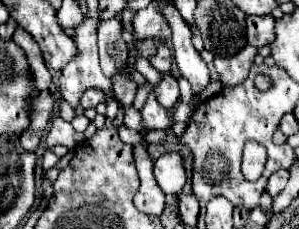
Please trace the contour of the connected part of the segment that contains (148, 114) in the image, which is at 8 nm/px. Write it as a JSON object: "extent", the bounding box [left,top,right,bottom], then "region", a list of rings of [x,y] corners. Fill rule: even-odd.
{"extent":[140,91,172,129],"region":[[[154,91],[146,99],[146,103],[140,113],[142,113],[142,119],[146,121],[146,127],[148,129],[168,129],[168,127],[172,127],[172,117],[158,103],[156,97],[154,97]],[[154,109],[156,109],[156,113],[154,113]]]}

